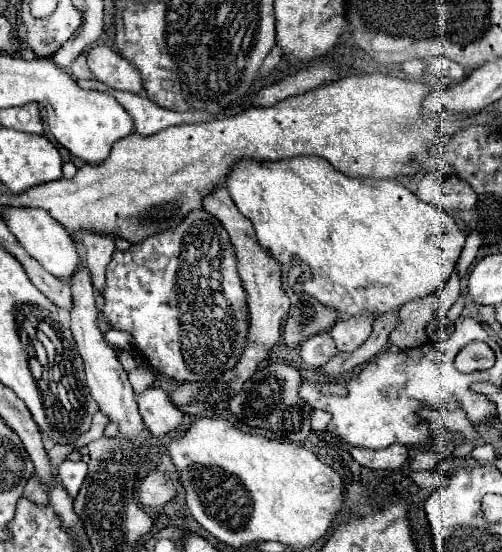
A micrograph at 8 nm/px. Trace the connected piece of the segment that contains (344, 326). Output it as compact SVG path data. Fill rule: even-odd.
M362 312L362 314L356 314L352 318L338 320L330 332L334 342L336 342L336 348L340 352L356 350L364 340L368 340L368 336L372 332L372 322L374 322L372 312Z

